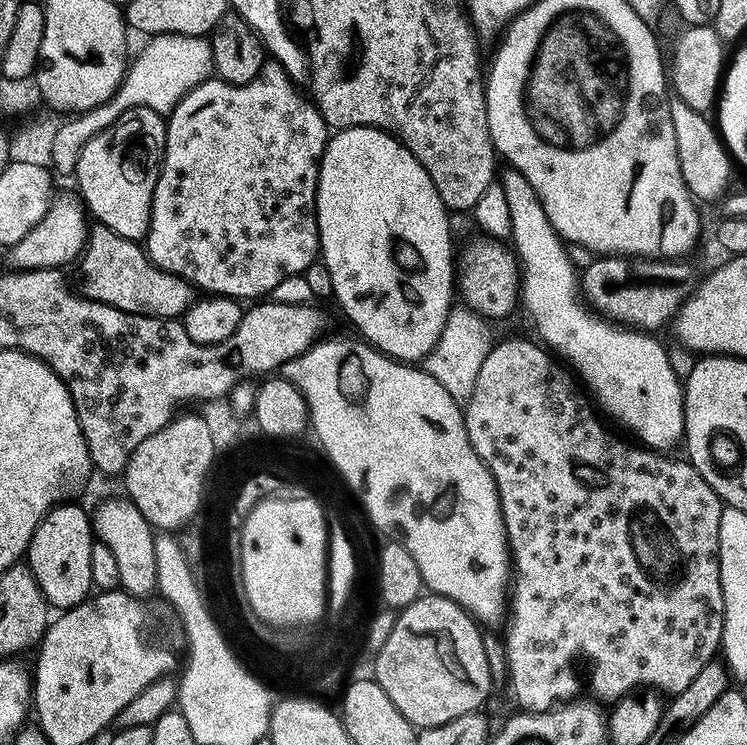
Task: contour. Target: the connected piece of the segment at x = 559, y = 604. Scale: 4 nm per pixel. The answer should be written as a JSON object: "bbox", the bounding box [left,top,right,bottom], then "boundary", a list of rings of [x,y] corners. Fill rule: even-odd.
{"bbox":[462,339,725,712],"boundary":[[[535,339],[532,340],[493,343],[478,373],[474,392],[462,408],[470,446],[488,467],[496,483],[496,493],[500,495],[500,516],[504,519],[504,533],[508,535],[510,615],[506,620],[508,633],[504,632],[502,637],[508,659],[506,680],[509,685],[512,683],[512,696],[520,703],[521,709],[546,712],[557,702],[571,701],[579,693],[576,691],[583,686],[584,680],[588,680],[589,686],[601,696],[601,701],[609,702],[615,702],[632,689],[647,686],[650,682],[660,682],[659,691],[664,694],[686,690],[698,672],[714,660],[720,648],[724,629],[724,595],[720,585],[720,519],[725,505],[718,493],[708,485],[706,478],[702,478],[702,474],[698,474],[696,467],[687,459],[667,460],[664,457],[667,455],[659,451],[635,443],[627,444],[611,436],[592,413],[593,405],[589,397],[576,389],[577,381],[567,371],[564,373],[555,364],[557,361]]]}

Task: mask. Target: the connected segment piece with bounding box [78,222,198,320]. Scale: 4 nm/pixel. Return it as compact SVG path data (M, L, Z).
M102 223L88 229L88 243L79 257L80 272L84 275L79 291L85 300L97 300L123 312L143 316L161 316L167 320L183 317L184 311L197 299L197 289L181 276L159 268L137 241L114 234Z

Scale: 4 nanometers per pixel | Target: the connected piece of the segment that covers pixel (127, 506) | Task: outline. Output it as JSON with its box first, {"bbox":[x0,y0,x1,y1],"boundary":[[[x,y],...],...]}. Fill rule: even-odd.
{"bbox":[90,498,157,598],"boundary":[[[127,498],[121,500],[108,500],[100,504],[90,516],[92,535],[99,543],[110,548],[110,554],[118,564],[120,575],[119,587],[129,596],[148,598],[157,591],[154,529],[144,515]],[[152,592],[152,594],[151,594]],[[148,596],[148,597],[144,597]]]}

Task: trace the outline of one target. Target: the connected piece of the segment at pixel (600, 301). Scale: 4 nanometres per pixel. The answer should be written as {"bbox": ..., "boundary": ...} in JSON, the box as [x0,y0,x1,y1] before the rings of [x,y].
{"bbox":[579,255,693,330],"boundary":[[[601,255],[579,277],[582,296],[599,315],[636,330],[656,330],[675,317],[693,287],[692,268],[680,258]]]}

